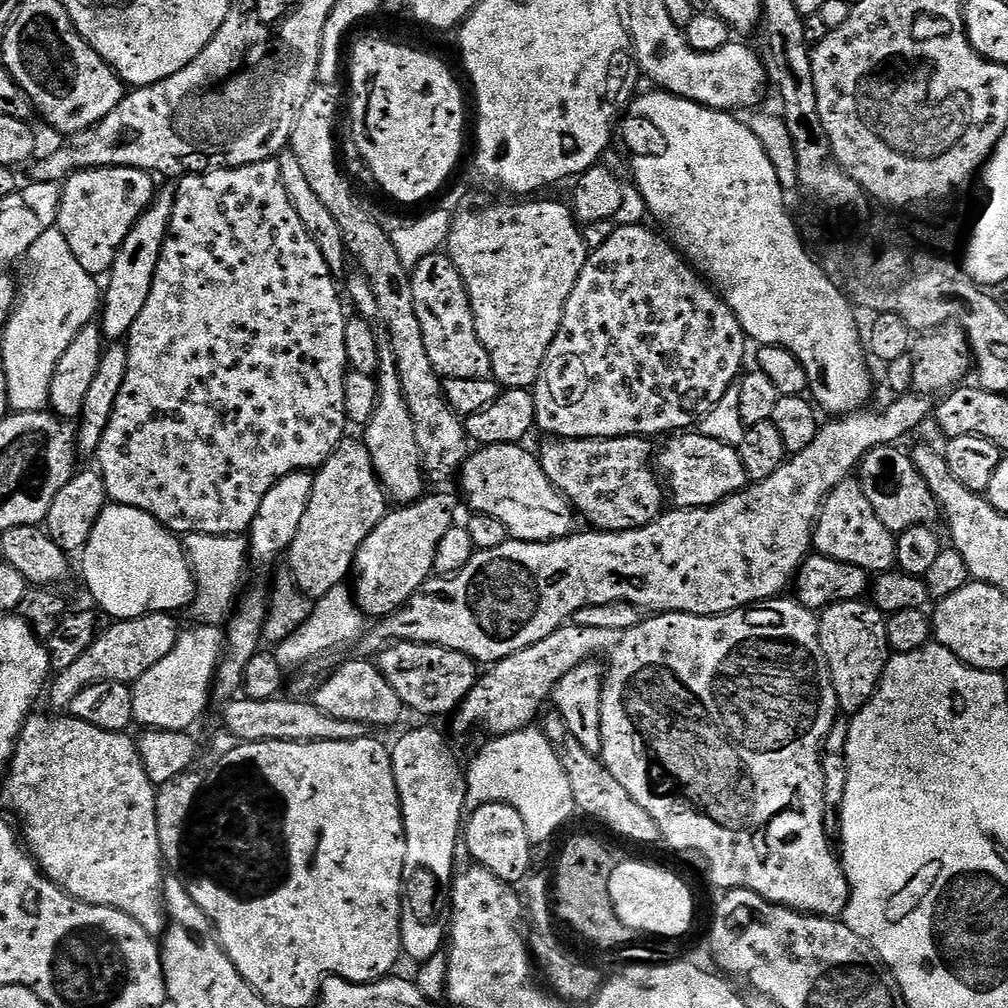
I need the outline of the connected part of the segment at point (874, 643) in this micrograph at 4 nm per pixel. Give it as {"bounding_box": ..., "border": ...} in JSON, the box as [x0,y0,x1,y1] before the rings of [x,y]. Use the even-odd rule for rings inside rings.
{"bounding_box":[818,599,890,714],"border":[[[859,599],[832,604],[819,613],[818,619],[818,638],[828,663],[839,711],[848,712],[844,714],[861,712],[880,685],[884,667],[890,659],[885,613],[875,604]]]}

